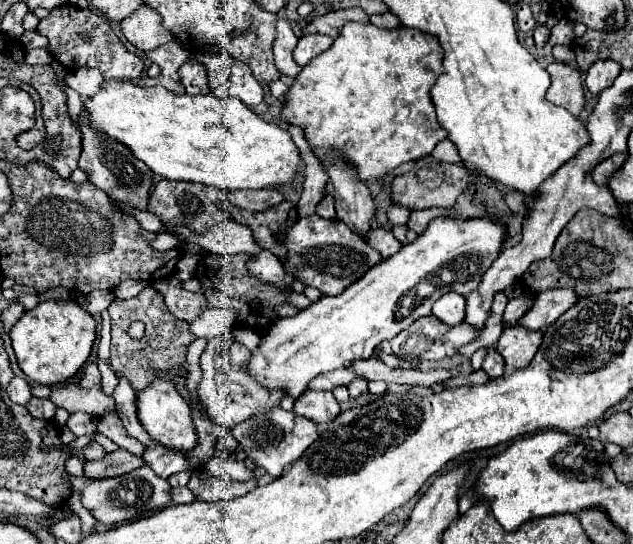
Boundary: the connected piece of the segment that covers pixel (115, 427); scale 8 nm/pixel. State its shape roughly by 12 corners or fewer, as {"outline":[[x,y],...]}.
{"outline":[[116,411],[100,417],[98,431],[116,445],[142,455],[144,445],[128,435]]}

